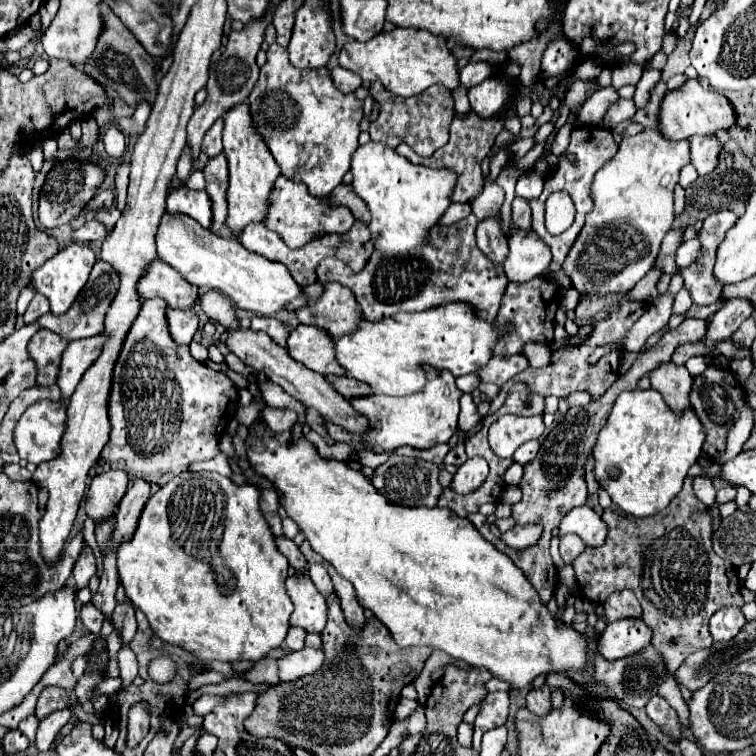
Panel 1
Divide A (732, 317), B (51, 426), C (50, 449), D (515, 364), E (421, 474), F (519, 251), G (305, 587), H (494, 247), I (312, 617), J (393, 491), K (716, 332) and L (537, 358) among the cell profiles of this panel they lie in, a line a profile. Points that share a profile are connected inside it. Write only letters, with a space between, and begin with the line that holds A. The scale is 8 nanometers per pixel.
A K
B C
D
E J
F
G I
H
L

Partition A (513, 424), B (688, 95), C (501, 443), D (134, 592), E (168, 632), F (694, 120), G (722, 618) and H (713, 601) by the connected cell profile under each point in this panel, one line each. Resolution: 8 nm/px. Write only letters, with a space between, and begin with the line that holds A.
A C
B F
D E
G
H

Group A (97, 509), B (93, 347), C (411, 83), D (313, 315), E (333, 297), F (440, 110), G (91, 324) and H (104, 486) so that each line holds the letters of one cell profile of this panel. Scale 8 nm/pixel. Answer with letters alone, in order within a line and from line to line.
A H
B
C
D E
F
G

